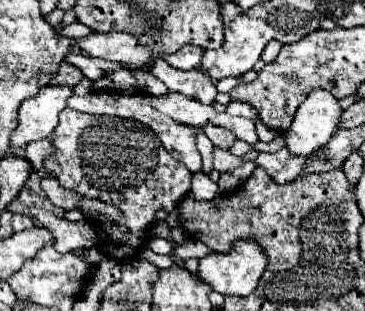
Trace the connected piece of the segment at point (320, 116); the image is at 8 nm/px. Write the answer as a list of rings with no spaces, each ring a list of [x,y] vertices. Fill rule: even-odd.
[[[315,88],[309,98],[297,108],[291,128],[283,134],[285,148],[293,156],[311,156],[339,130],[339,118],[339,100],[329,92]]]

